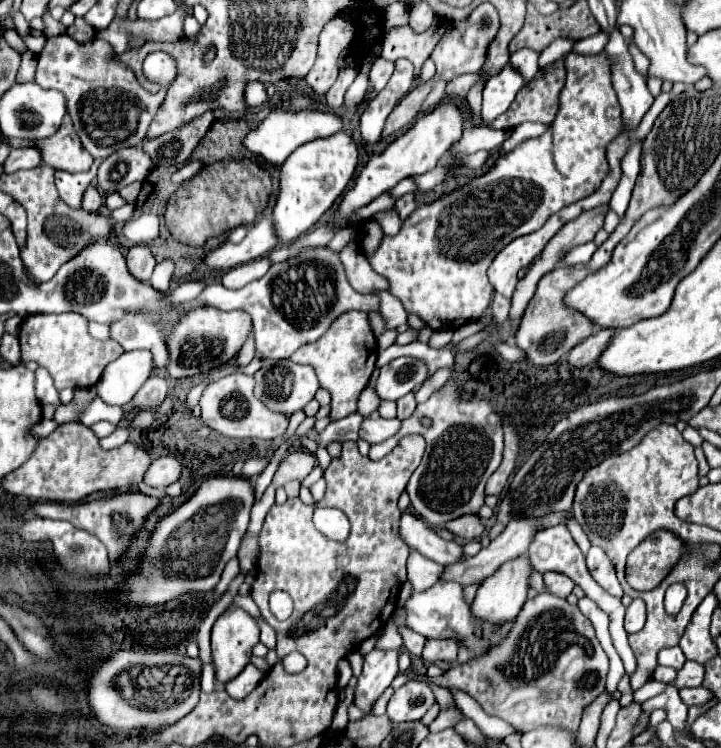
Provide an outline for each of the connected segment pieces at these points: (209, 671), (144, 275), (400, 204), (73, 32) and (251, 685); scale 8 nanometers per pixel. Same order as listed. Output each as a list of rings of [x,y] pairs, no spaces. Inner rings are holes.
[[[204,664],[200,684],[202,684],[202,692],[214,692],[216,690],[218,682],[216,682],[216,674],[214,674],[214,666],[212,664]]]
[[[132,246],[126,254],[126,266],[128,266],[130,276],[134,276],[136,280],[142,280],[142,282],[148,282],[152,276],[152,270],[156,266],[156,260],[148,246]]]
[[[404,194],[404,196],[398,198],[398,202],[396,202],[396,210],[400,212],[400,216],[408,216],[408,212],[412,212],[414,208],[416,208],[414,194]]]
[[[76,18],[76,22],[74,22],[70,28],[66,28],[66,34],[68,34],[70,38],[74,38],[78,44],[86,44],[86,42],[94,40],[96,30],[94,30],[92,26],[88,26],[82,18]]]
[[[248,664],[236,678],[232,678],[232,680],[226,682],[228,696],[234,698],[234,700],[242,700],[244,696],[248,696],[258,686],[258,682],[262,680],[262,676],[264,674],[254,664]]]

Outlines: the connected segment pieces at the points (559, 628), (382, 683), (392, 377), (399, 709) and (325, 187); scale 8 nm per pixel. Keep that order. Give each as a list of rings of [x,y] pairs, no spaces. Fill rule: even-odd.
[[[542,592],[536,598],[526,600],[502,644],[490,648],[484,656],[474,656],[466,664],[454,664],[440,678],[426,678],[426,680],[444,688],[458,688],[468,692],[478,700],[478,704],[484,708],[486,714],[506,720],[518,732],[528,732],[542,724],[554,724],[578,730],[584,708],[606,688],[606,674],[608,674],[608,656],[602,650],[600,642],[596,640],[590,620],[578,610],[578,606],[570,606],[564,598],[556,598],[550,596],[548,592]]]
[[[372,650],[364,656],[364,670],[358,678],[354,704],[368,714],[380,694],[398,676],[398,654],[400,650]]]
[[[402,356],[380,368],[376,392],[380,398],[398,400],[400,396],[412,392],[414,386],[422,384],[426,376],[428,376],[428,366],[424,360]]]
[[[410,680],[392,694],[386,714],[392,722],[420,720],[426,714],[426,710],[434,704],[434,700],[436,698],[426,684]]]
[[[338,132],[296,148],[280,168],[280,186],[272,208],[276,238],[282,244],[290,244],[298,236],[302,236],[310,226],[314,226],[320,216],[334,204],[334,200],[346,190],[350,178],[354,176],[356,164],[358,150],[354,140],[346,132]]]

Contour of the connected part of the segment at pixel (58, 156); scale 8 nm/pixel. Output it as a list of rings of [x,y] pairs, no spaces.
[[[70,116],[64,118],[58,132],[44,140],[20,140],[20,138],[4,138],[12,148],[36,146],[42,154],[42,162],[66,172],[86,172],[92,164],[92,156],[84,150]]]

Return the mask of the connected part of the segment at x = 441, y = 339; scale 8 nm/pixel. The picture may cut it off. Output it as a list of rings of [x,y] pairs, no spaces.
[[[438,330],[434,331],[429,345],[433,348],[443,348],[445,345],[451,342],[453,337],[453,330]]]

